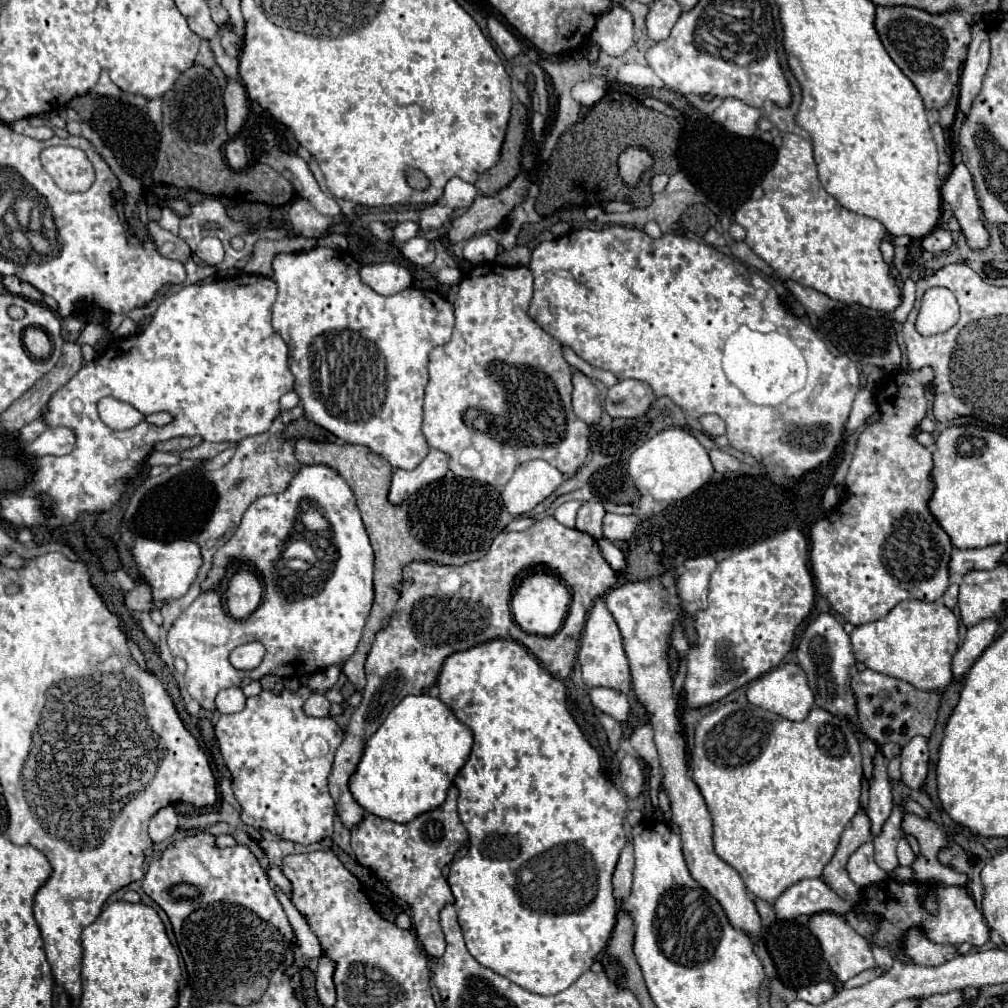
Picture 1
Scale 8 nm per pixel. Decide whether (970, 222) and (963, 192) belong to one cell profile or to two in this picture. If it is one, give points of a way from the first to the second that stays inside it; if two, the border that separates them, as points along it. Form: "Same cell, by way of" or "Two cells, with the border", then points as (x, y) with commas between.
Same cell, by way of (972, 207)

